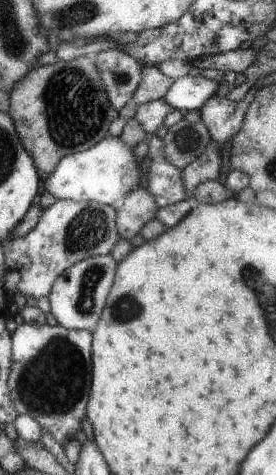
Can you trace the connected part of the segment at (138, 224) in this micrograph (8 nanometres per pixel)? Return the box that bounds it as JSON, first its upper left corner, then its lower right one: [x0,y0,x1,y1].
[115,187,158,240]

